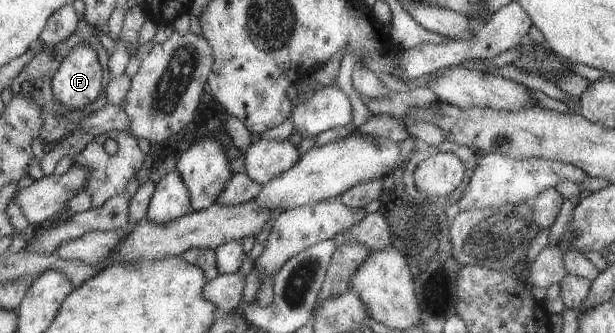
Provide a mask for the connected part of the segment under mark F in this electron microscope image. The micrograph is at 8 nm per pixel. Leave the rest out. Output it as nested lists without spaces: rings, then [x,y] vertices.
[[[84,39],[62,60],[52,89],[60,103],[82,109],[98,97],[103,79],[98,52]]]

